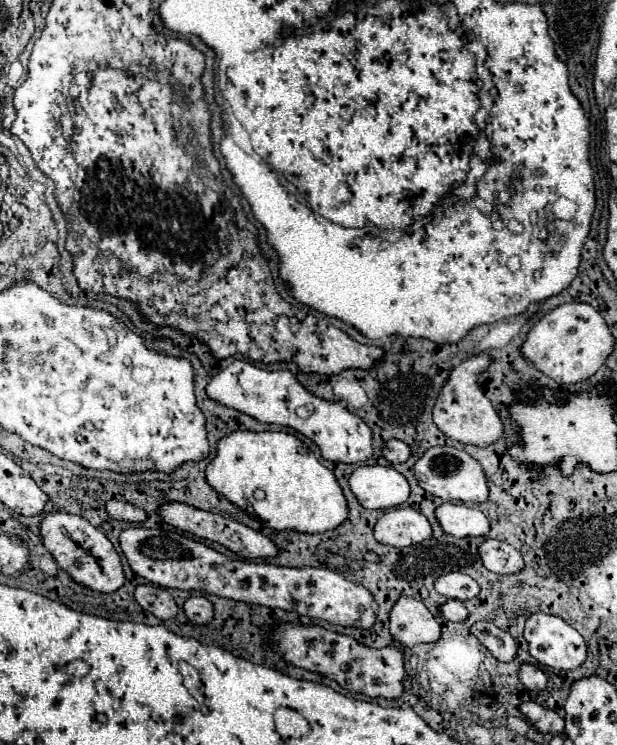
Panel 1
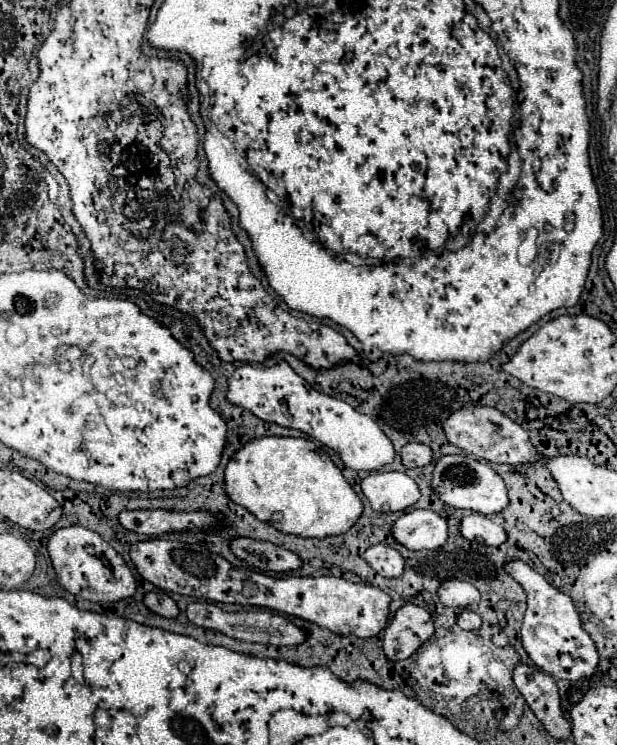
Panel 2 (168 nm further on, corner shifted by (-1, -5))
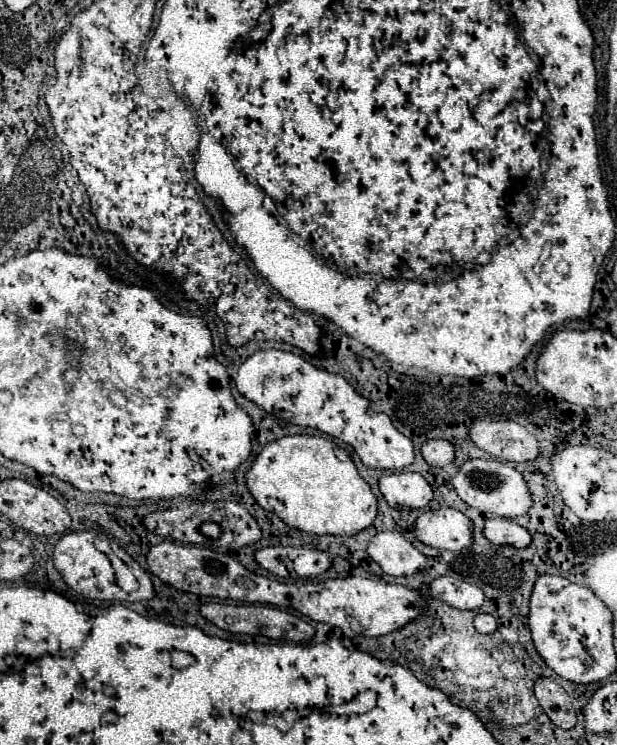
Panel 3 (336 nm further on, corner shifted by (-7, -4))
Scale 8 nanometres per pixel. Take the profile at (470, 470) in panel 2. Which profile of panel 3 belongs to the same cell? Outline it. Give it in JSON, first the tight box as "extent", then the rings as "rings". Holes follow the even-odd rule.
{"extent":[451,459,531,519],"rings":[[[471,459],[471,461],[465,461],[457,475],[451,479],[453,487],[457,489],[457,495],[473,509],[479,509],[483,513],[491,513],[491,515],[497,515],[497,517],[507,517],[507,519],[513,519],[513,517],[519,517],[519,515],[525,515],[531,507],[531,491],[523,479],[523,475],[513,469],[511,465],[503,463],[503,461],[497,461],[497,459]]]}

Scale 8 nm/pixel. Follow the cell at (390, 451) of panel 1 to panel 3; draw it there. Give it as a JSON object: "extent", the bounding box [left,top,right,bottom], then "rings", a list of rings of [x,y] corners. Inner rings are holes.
{"extent":[421,439,455,467],"rings":[[[431,439],[423,445],[421,449],[425,461],[431,467],[445,467],[455,459],[455,447],[453,443],[445,441],[445,439]]]}

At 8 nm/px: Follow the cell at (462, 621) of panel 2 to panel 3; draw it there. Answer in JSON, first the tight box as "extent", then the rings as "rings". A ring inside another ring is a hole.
{"extent":[473,613,497,633],"rings":[[[479,613],[479,615],[475,617],[473,625],[475,625],[475,629],[477,629],[479,633],[493,633],[493,631],[497,629],[497,621],[495,621],[491,615],[487,615],[487,613]]]}

